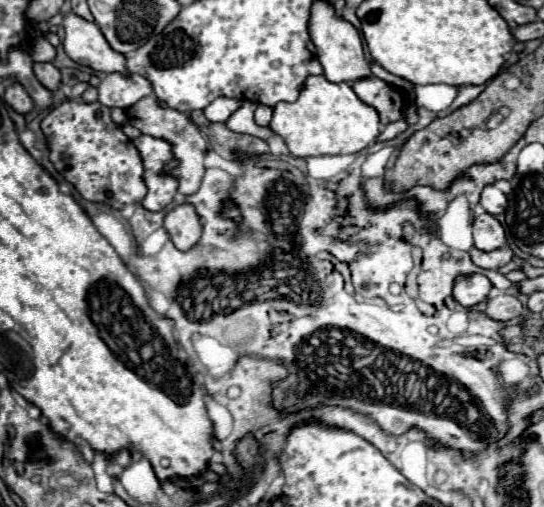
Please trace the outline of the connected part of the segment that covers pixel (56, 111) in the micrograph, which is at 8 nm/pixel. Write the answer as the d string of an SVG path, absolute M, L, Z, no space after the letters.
M63 101L61 105L55 105L49 109L47 117L41 121L41 131L45 135L45 141L49 145L49 161L55 165L55 169L81 193L83 199L91 203L105 203L111 205L111 209L123 209L131 203L141 203L147 195L147 187L143 183L143 161L135 145L127 139L121 127L113 123L109 115L109 107L103 107L99 101L95 103L83 103L83 101Z

